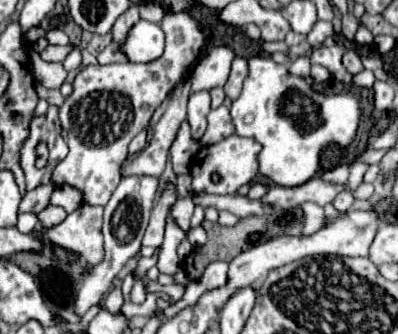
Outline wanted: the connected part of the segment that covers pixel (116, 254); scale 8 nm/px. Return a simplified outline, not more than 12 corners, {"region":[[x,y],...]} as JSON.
{"region":[[154,176],[122,178],[104,206],[106,256],[82,282],[72,312],[108,294],[138,254],[158,190]]}

